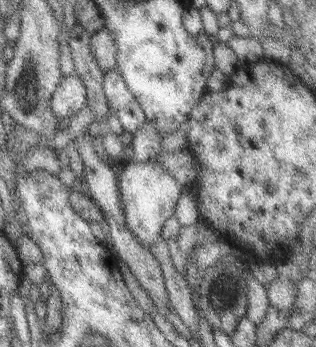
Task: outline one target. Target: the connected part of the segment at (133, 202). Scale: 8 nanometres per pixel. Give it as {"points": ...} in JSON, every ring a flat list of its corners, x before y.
{"points":[[158,158,145,162,123,160,117,166,119,198,125,225,129,232,149,249,160,238,160,230,167,218,172,217,181,186,158,163]]}

